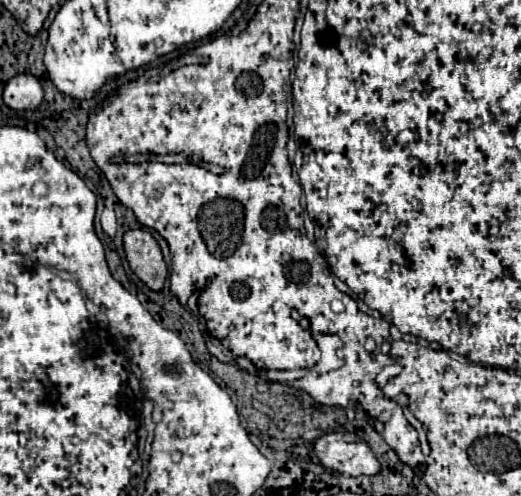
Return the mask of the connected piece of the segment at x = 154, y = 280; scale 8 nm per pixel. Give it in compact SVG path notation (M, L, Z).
M131 229L125 233L123 243L129 267L149 289L161 291L167 277L167 265L155 237L147 229Z

